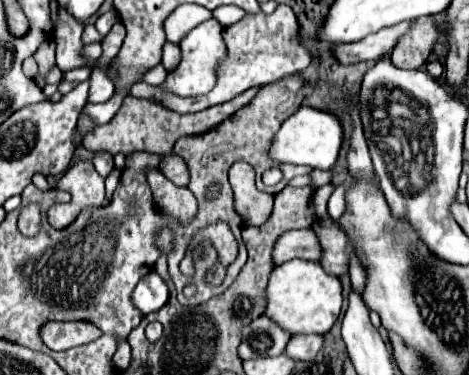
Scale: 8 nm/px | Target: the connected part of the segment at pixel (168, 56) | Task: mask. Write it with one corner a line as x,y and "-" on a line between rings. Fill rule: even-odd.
166,42
166,48
164,48
164,56
162,56
162,64
166,66
166,70
174,70
180,62
180,48
178,44
172,44
172,42

